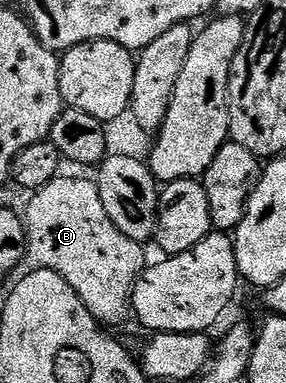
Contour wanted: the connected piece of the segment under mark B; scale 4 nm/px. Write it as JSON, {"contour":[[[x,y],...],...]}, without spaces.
{"contour":[[[54,178],[44,187],[35,188],[28,208],[22,211],[28,234],[27,262],[32,262],[37,271],[58,273],[82,297],[82,305],[100,324],[120,323],[129,318],[132,290],[146,270],[145,248],[110,221],[100,188],[93,180],[64,178]]]}

